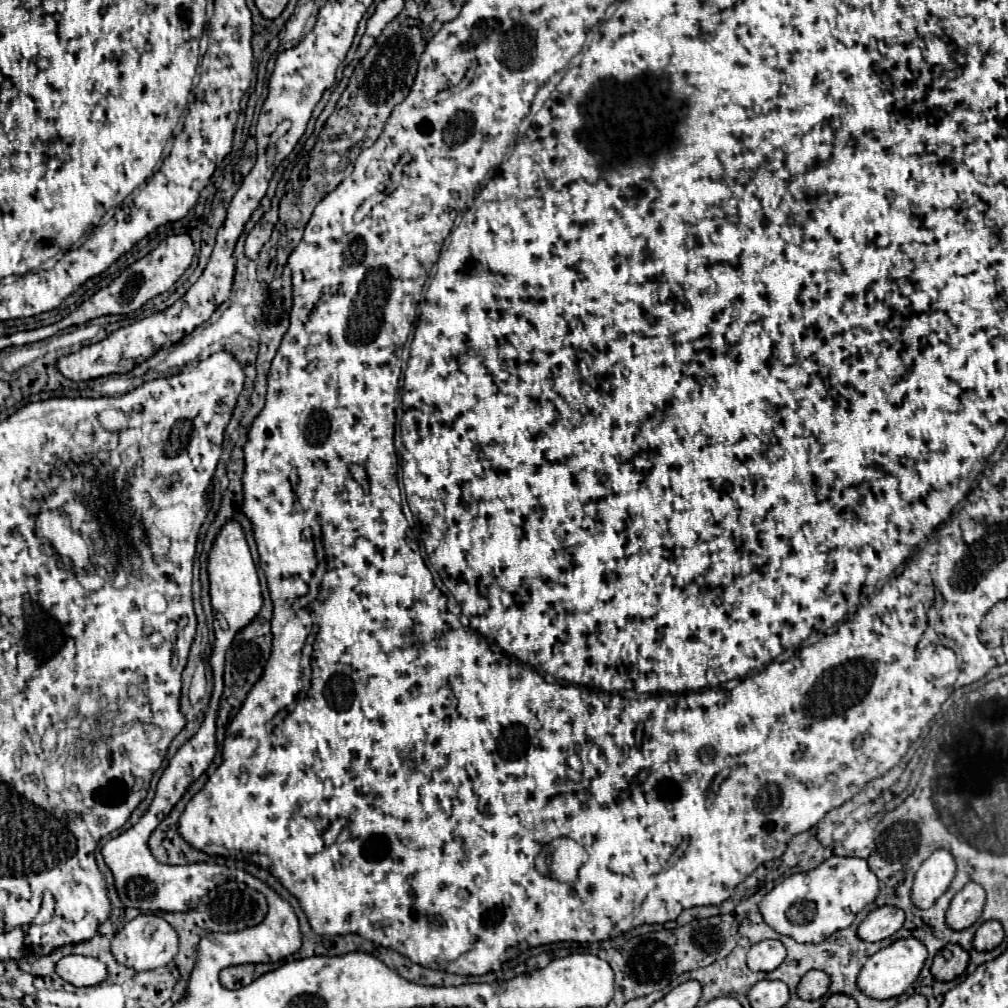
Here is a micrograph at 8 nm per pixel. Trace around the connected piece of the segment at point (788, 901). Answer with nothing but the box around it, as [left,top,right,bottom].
[759,857,879,943]

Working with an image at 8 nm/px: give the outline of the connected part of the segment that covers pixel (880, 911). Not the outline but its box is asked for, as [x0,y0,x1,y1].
[857,905,905,941]

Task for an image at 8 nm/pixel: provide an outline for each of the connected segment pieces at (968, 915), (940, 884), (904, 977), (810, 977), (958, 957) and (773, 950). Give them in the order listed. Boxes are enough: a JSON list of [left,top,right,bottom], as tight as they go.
[[945,881,985,931],[911,849,955,909],[857,937,927,999],[797,971,829,999],[931,945,969,981],[747,941,785,971]]

